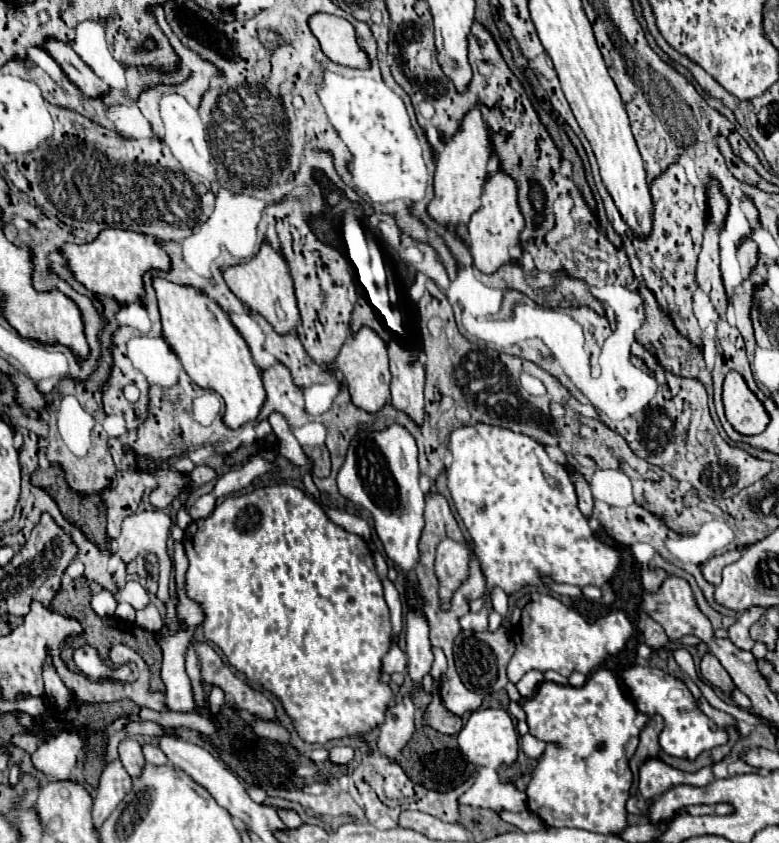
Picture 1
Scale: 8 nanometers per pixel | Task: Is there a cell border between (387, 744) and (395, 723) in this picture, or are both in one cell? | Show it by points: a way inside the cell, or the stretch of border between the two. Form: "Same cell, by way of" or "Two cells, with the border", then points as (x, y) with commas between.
Same cell, by way of (384, 732)

